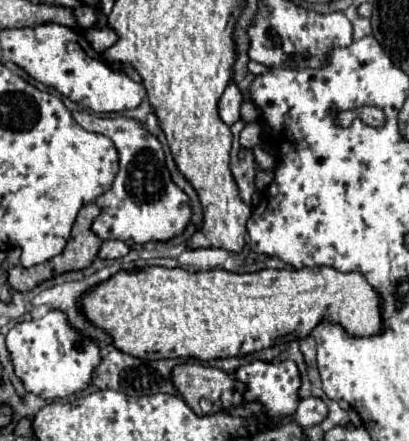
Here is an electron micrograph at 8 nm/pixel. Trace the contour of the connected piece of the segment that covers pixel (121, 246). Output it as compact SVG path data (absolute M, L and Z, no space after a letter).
M105 240L101 250L99 250L99 258L123 258L129 252L129 246L121 240Z

